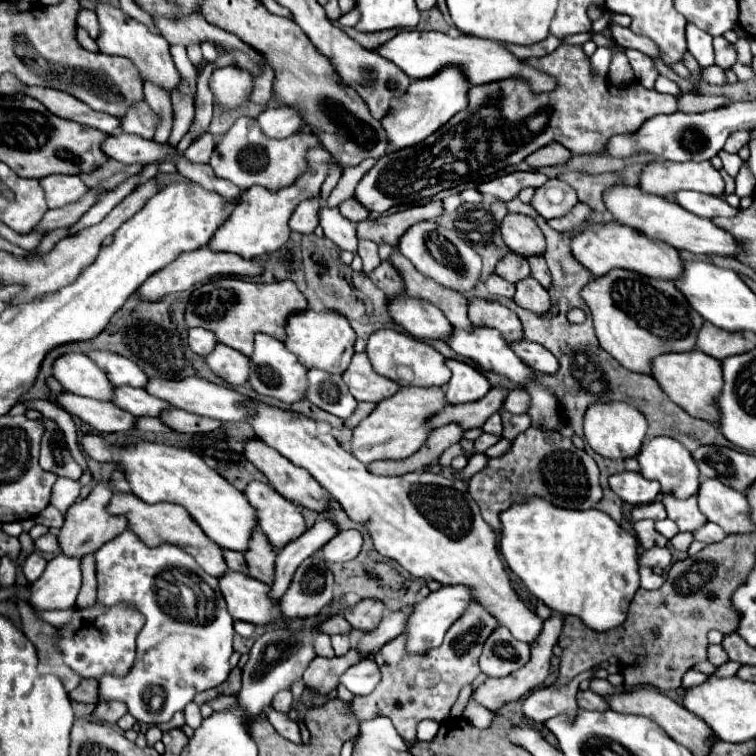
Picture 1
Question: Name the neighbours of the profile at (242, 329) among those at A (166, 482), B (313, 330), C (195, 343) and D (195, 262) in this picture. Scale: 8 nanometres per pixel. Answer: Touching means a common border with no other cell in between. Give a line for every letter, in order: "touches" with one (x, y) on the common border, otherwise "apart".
A: apart
B: touches (288, 318)
C: touches (208, 330)
D: touches (211, 279)

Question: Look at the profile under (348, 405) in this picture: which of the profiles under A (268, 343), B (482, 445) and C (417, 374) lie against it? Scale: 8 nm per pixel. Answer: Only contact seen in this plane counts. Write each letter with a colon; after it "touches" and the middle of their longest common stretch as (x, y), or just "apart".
A: touches (308, 383)
B: apart
C: apart

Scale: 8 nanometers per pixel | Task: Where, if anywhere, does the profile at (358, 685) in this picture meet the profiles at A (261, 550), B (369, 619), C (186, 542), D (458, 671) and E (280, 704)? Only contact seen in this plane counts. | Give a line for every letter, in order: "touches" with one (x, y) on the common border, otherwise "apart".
A: apart
B: apart
C: apart
D: touches (378, 683)
E: apart

